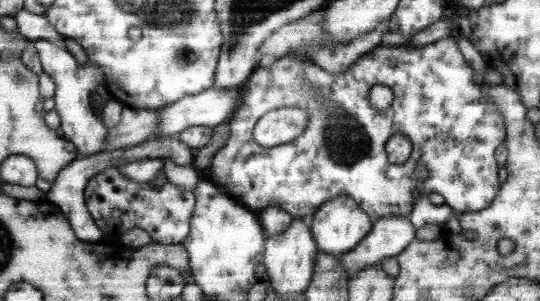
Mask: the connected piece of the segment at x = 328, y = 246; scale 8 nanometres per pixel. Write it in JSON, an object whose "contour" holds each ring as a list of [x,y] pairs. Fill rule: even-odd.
{"contour":[[[347,195],[338,196],[321,204],[309,222],[317,248],[336,257],[352,251],[369,234],[375,223],[356,200]]]}

